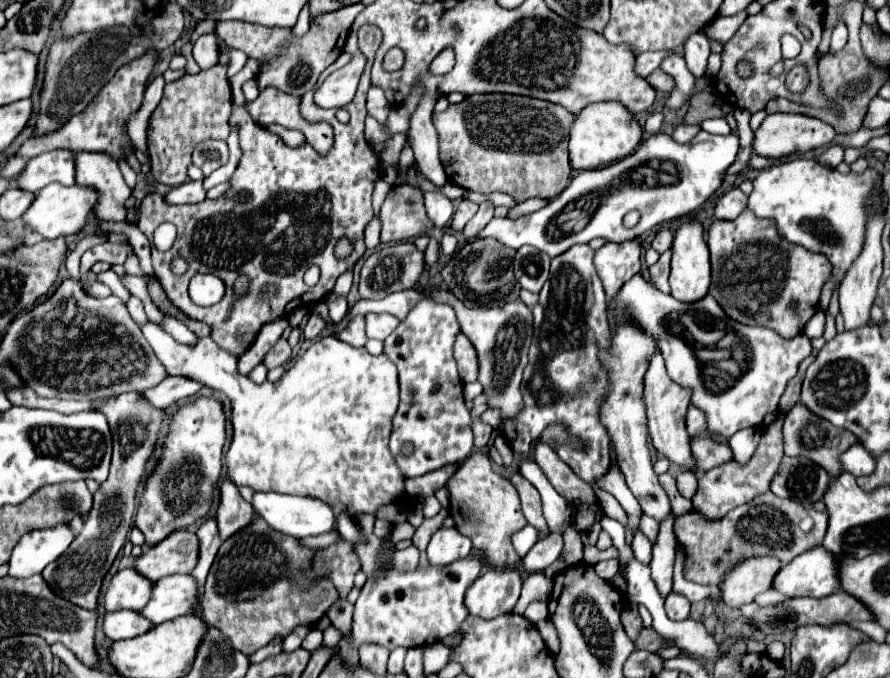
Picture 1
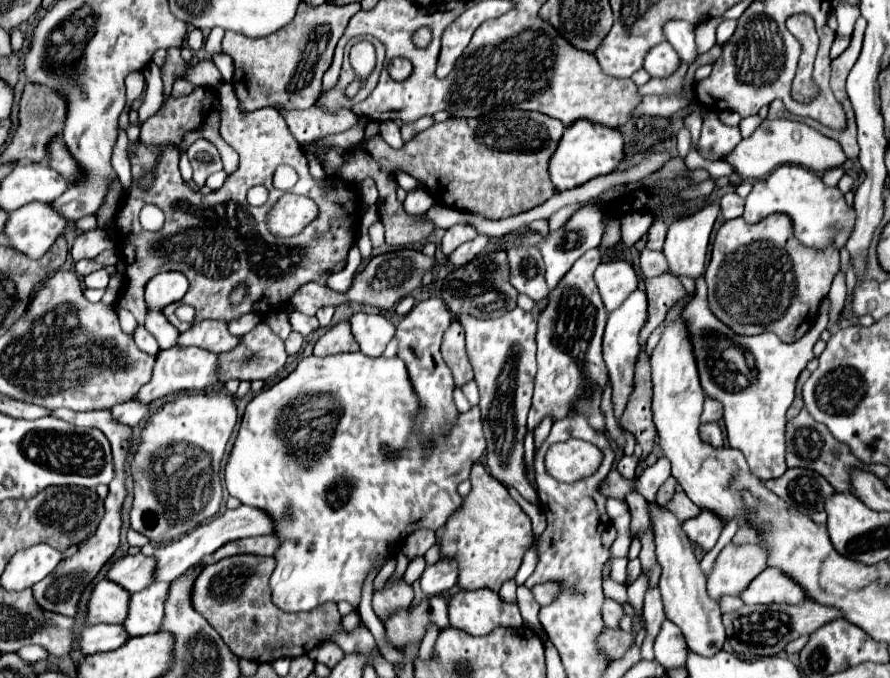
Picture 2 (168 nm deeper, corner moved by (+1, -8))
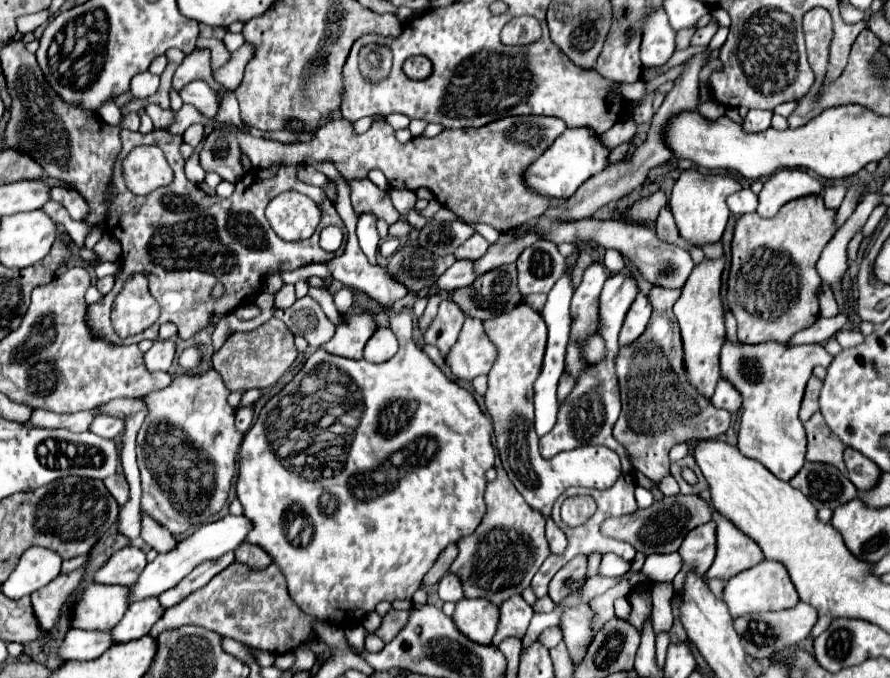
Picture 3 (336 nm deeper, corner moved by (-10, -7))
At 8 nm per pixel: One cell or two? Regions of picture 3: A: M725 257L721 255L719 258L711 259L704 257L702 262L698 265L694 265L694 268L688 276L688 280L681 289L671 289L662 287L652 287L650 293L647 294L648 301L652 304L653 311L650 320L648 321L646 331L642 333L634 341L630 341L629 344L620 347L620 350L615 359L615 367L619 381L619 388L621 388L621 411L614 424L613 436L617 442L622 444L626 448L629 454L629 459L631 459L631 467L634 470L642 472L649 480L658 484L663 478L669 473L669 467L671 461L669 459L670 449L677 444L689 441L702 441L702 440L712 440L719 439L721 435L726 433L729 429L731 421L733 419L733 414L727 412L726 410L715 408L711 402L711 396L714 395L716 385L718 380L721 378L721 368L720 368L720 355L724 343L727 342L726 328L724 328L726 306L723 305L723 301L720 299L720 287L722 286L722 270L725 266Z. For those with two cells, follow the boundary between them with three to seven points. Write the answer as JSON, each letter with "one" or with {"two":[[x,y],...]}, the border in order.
{"A":{"two":[[681,289],[673,304],[672,311],[680,330],[685,374],[697,390],[710,400]]}}

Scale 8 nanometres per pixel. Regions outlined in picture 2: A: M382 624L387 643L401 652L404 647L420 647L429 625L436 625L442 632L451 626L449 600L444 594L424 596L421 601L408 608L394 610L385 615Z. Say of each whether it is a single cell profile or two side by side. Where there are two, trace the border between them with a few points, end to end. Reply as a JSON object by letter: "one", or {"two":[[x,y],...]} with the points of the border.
{"A":"one"}

